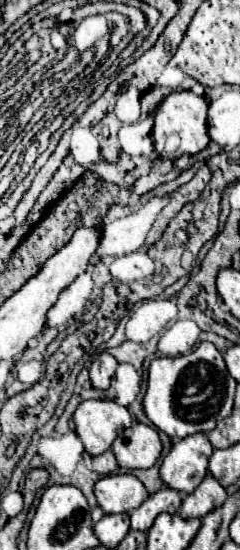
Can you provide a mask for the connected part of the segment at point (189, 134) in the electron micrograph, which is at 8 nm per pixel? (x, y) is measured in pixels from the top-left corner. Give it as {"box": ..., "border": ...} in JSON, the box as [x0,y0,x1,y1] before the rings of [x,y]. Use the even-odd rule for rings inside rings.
{"box":[153,90,211,158],"border":[[[191,90],[185,92],[171,92],[169,96],[163,98],[159,112],[155,114],[155,122],[153,122],[153,138],[155,138],[155,150],[161,158],[177,158],[181,154],[197,154],[201,150],[205,150],[211,144],[209,132],[207,132],[207,100],[205,96],[197,96]],[[175,136],[179,138],[179,146],[173,150],[167,146],[169,138]]]}

